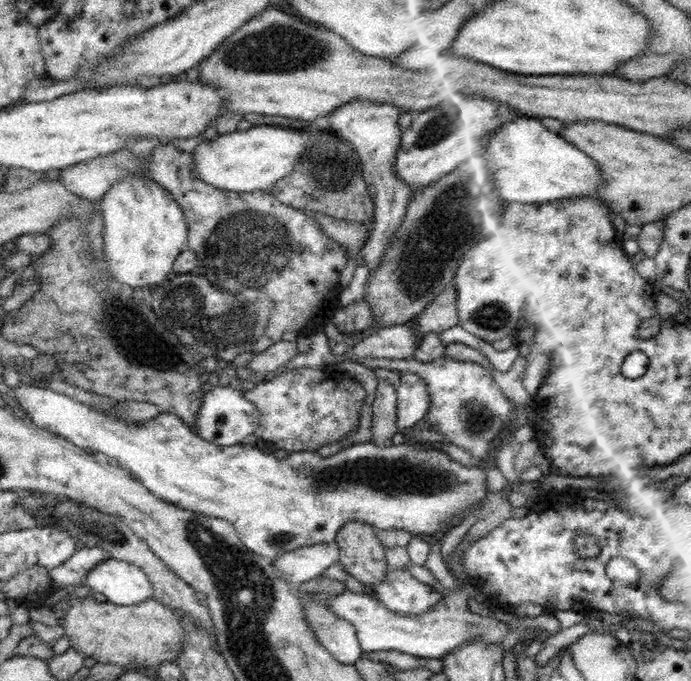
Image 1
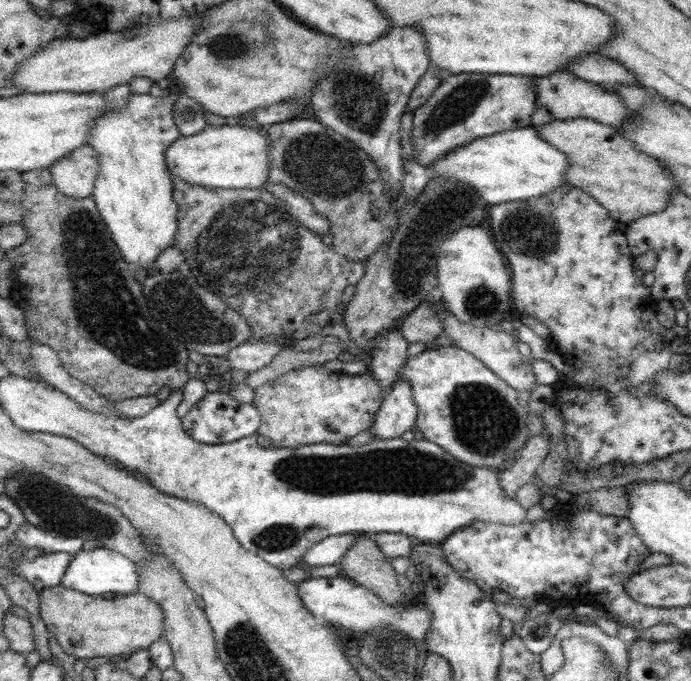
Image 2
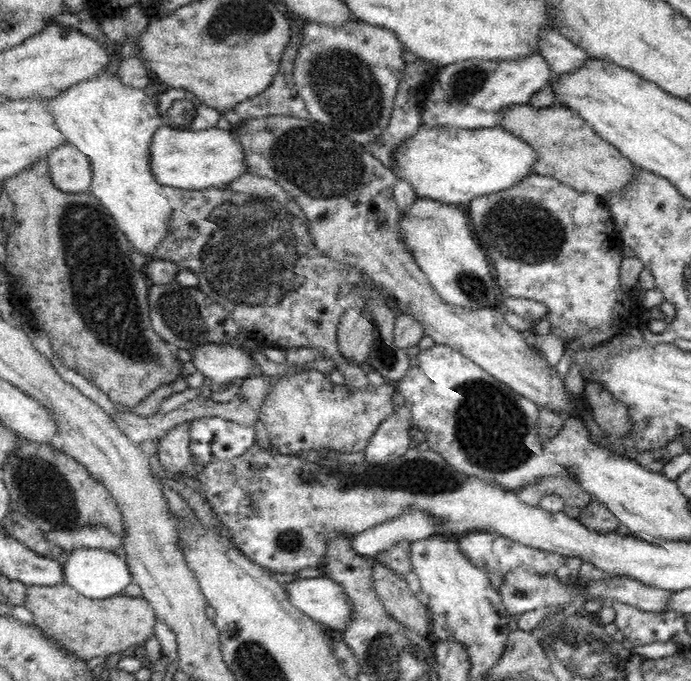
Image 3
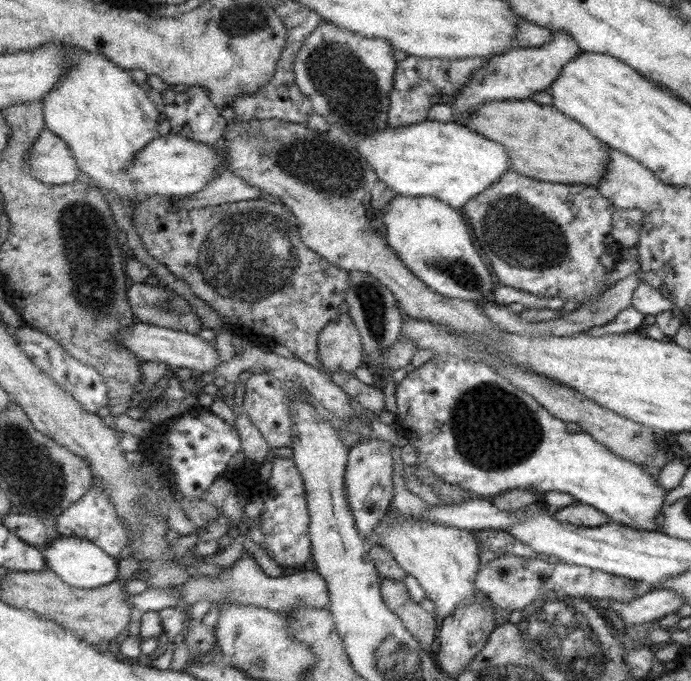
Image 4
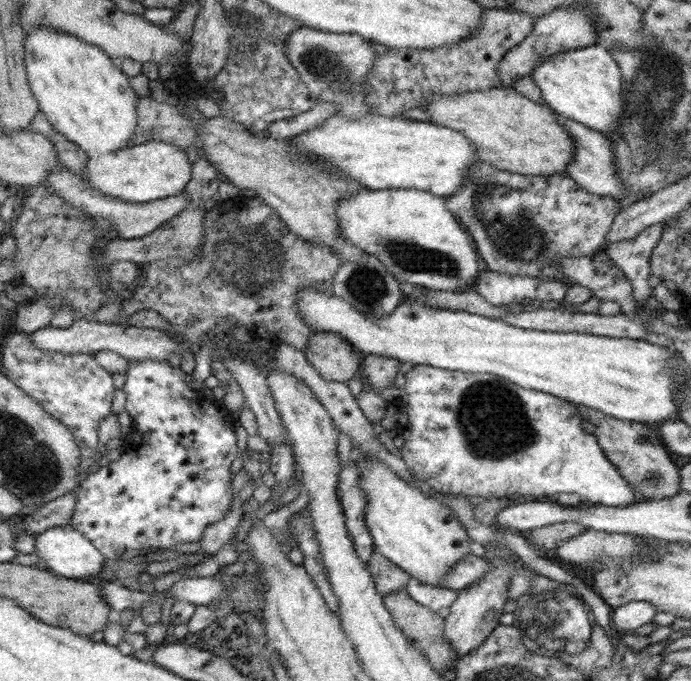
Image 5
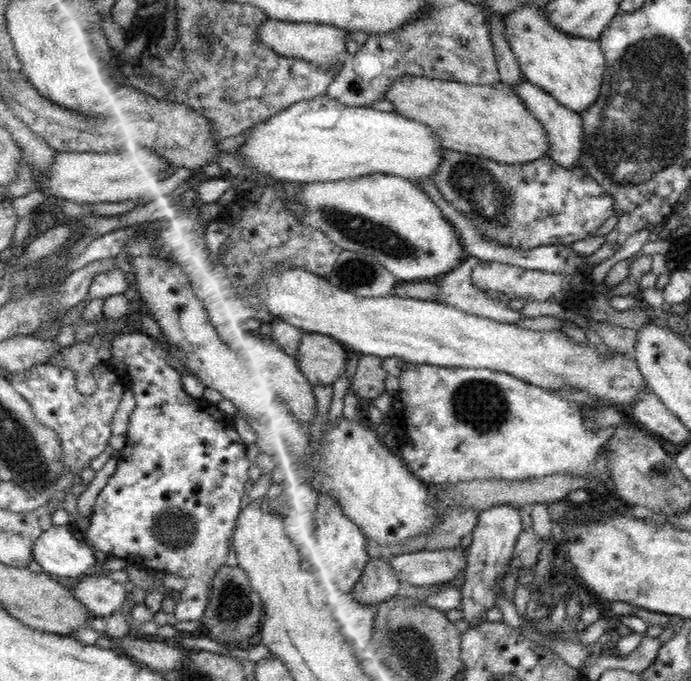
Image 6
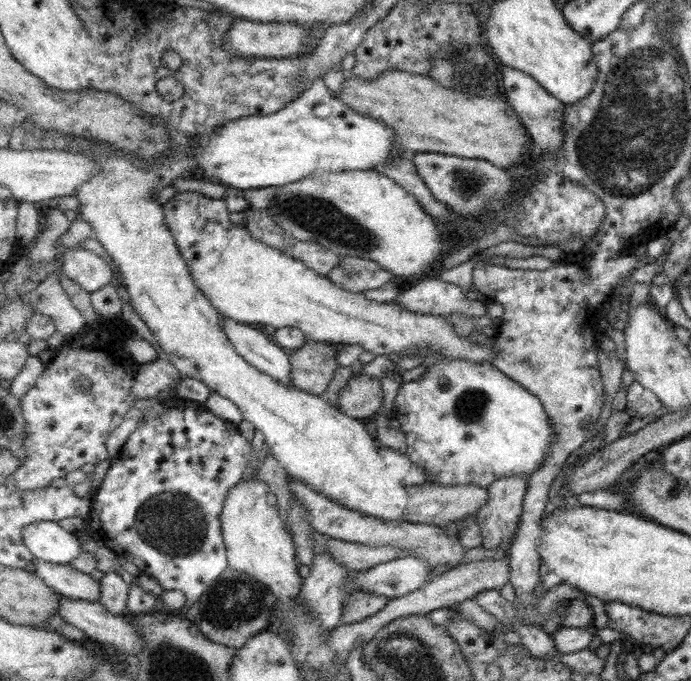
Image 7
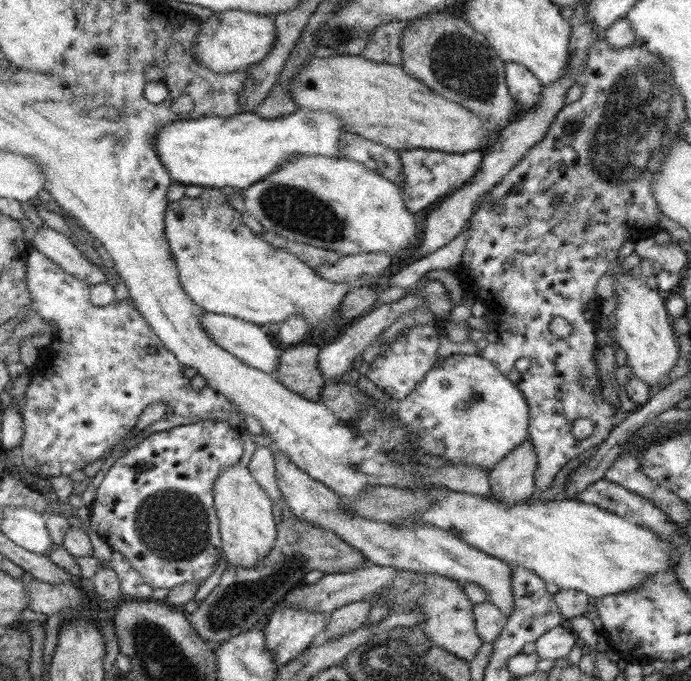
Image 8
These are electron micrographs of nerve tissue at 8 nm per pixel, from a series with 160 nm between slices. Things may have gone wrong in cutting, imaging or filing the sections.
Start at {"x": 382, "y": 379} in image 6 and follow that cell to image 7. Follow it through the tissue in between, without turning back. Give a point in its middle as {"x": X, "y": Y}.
{"x": 361, "y": 397}

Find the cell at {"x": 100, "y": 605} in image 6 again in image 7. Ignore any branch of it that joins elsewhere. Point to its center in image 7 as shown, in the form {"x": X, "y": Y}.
{"x": 66, "y": 580}

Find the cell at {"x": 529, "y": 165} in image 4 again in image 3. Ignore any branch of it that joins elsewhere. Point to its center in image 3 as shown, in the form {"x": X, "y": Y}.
{"x": 566, "y": 148}

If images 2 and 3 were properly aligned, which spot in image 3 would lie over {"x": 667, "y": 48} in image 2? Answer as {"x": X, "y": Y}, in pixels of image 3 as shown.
{"x": 661, "y": 44}

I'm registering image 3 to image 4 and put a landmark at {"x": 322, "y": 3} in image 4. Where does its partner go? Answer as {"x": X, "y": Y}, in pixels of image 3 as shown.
{"x": 316, "y": 0}

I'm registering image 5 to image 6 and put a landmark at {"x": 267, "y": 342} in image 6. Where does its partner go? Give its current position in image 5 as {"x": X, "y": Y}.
{"x": 270, "y": 347}

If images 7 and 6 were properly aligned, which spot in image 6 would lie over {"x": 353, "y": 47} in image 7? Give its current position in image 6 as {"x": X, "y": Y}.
{"x": 350, "y": 42}

